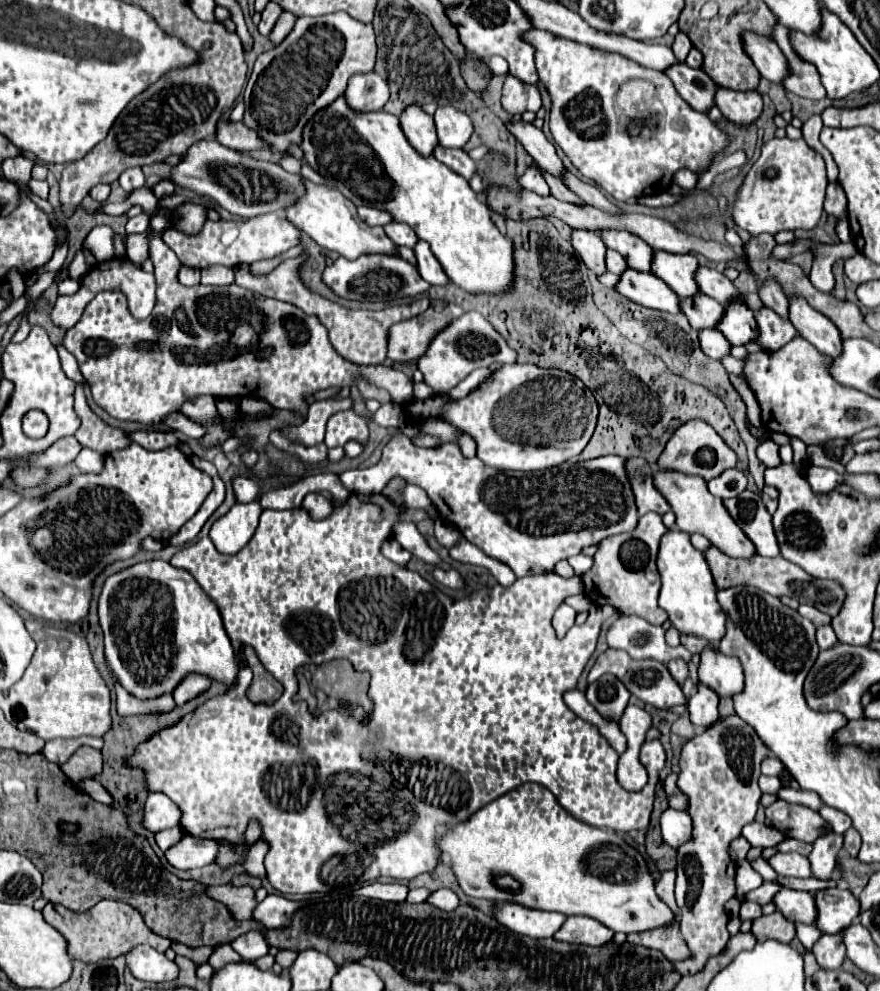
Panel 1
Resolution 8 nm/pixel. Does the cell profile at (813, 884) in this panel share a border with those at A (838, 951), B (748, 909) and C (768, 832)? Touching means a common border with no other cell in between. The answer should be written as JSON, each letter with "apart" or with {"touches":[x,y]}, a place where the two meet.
{"A":"apart","B":"apart","C":"apart"}

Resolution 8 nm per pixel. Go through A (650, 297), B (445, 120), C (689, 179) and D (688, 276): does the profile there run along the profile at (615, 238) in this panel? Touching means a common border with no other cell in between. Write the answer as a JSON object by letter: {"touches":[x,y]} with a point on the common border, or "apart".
{"A":{"touches":[639,270]},"B":"apart","C":"apart","D":{"touches":[651,261]}}

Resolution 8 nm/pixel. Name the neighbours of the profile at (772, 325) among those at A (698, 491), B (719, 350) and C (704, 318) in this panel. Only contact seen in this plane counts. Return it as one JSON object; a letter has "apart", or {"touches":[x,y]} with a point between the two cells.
{"A":"apart","B":"apart","C":"apart"}

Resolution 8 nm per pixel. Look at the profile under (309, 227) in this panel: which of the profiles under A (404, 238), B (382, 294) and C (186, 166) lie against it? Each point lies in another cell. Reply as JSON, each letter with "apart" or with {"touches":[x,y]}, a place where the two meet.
{"A":{"touches":[389,236]},"B":{"touches":[367,254]},"C":{"touches":[300,197]}}

